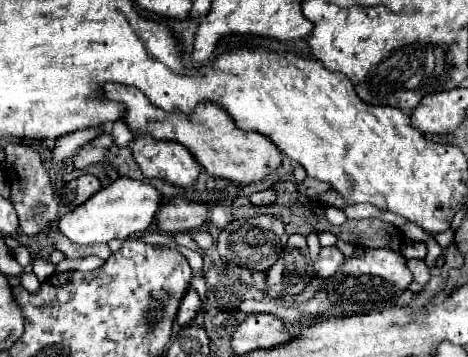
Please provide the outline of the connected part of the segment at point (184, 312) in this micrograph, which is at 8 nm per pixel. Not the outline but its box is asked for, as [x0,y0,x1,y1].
[176,286,200,326]

